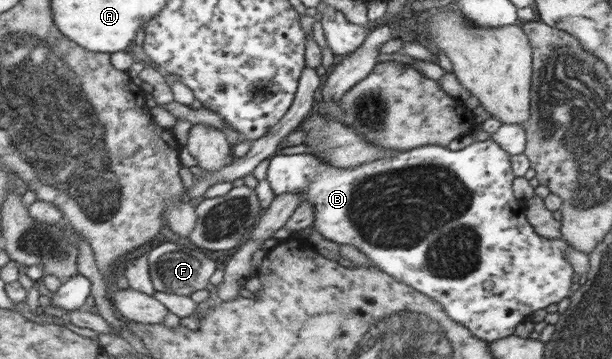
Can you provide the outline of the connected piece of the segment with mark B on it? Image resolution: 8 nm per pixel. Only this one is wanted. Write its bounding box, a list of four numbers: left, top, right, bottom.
[266,138,577,342]

